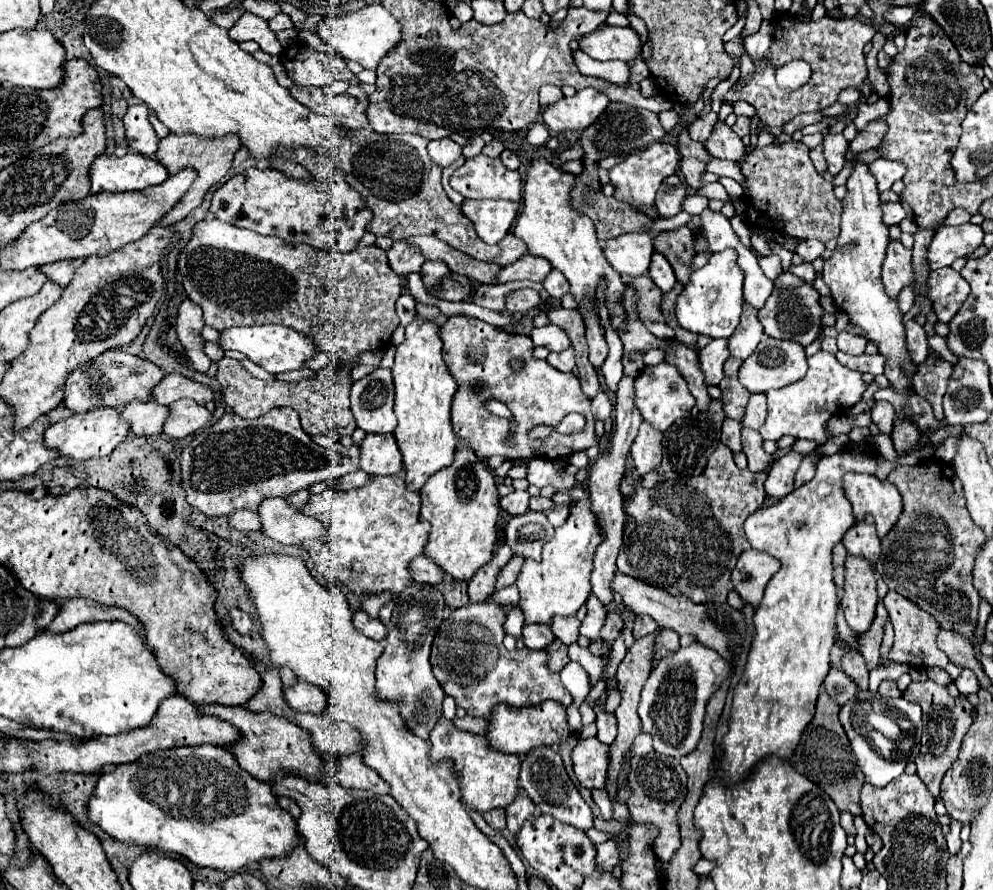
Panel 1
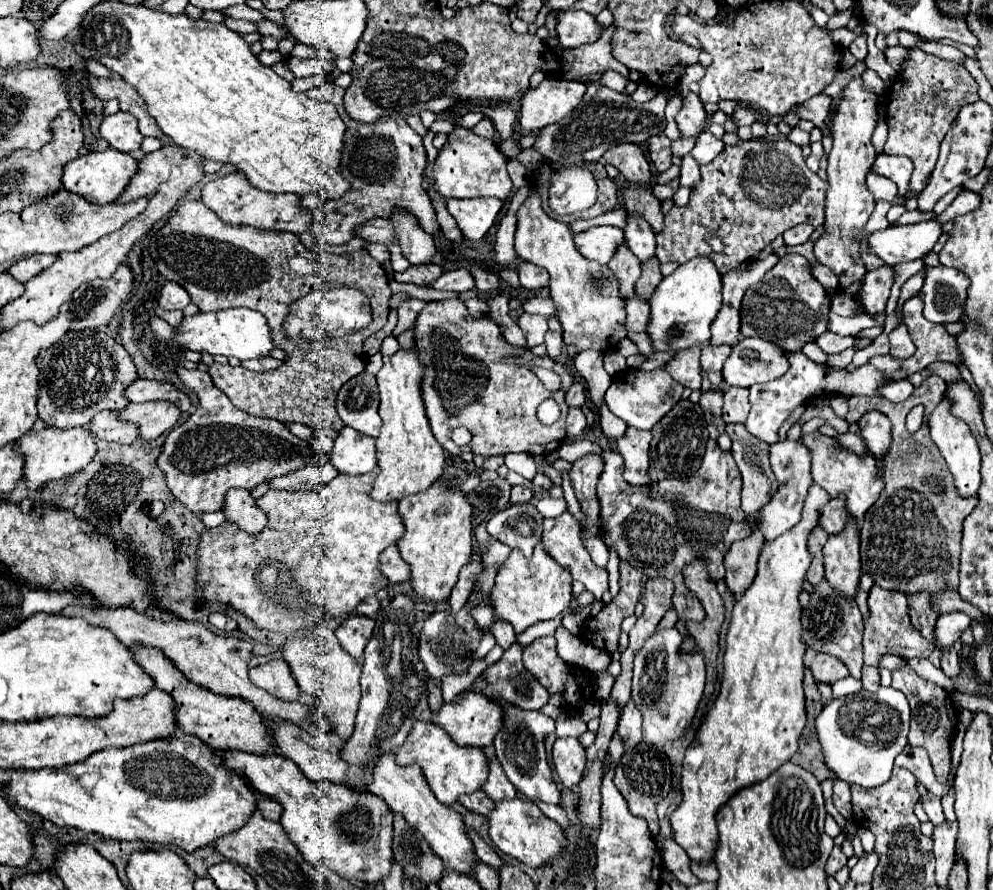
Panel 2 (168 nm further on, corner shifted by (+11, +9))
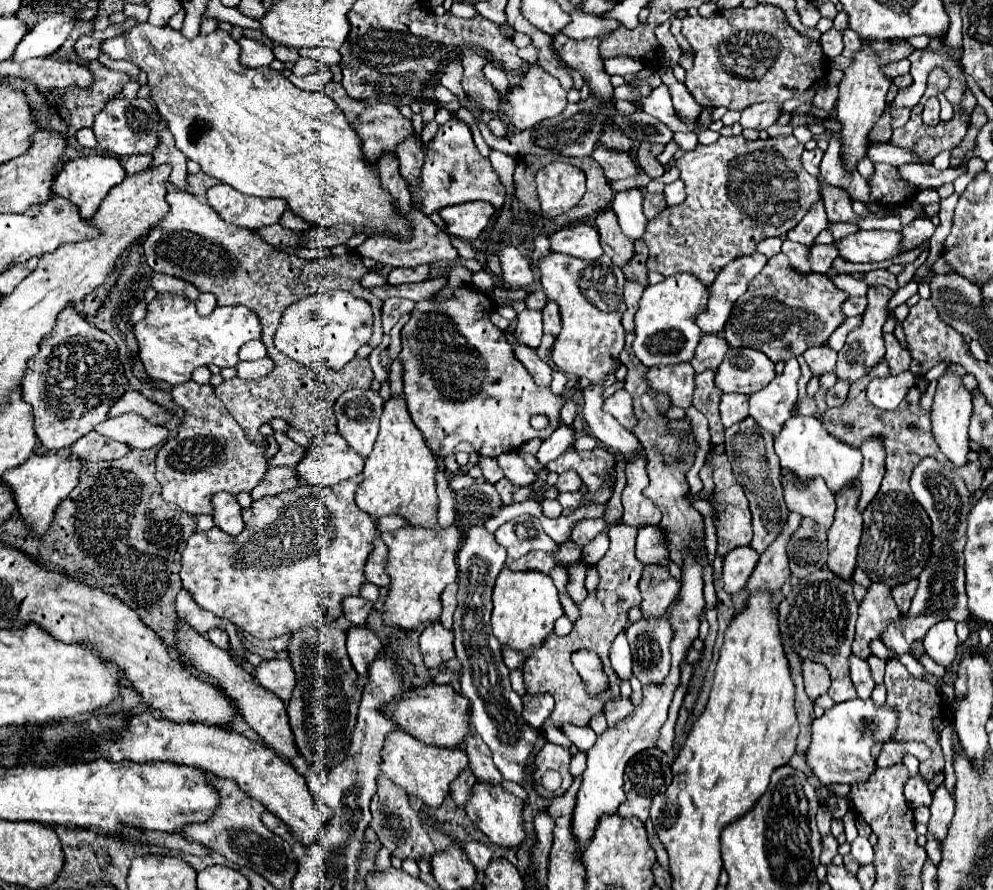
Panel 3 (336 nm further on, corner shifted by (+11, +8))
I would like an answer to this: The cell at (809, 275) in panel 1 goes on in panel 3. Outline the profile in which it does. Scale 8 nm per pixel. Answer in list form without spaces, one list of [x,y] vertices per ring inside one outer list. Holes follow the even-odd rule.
[[[756,252],[736,258],[720,270],[720,276],[716,276],[710,286],[708,308],[696,318],[696,324],[704,334],[720,334],[724,330],[734,302],[746,292],[748,284],[760,274],[766,262],[768,258]]]

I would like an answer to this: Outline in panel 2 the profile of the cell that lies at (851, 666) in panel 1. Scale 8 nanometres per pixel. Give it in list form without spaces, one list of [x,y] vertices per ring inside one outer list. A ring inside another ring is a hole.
[[[818,653],[810,665],[810,671],[816,679],[816,683],[834,683],[838,679],[848,677],[848,671],[844,671],[844,665],[838,659],[832,659],[830,655]]]

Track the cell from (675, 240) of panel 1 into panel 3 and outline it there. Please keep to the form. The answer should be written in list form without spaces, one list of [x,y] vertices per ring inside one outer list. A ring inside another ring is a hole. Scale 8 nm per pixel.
[[[598,146],[592,154],[592,158],[604,168],[604,176],[612,180],[622,180],[622,178],[634,178],[640,174],[638,164],[632,160],[630,154],[618,154],[612,150],[606,150]]]

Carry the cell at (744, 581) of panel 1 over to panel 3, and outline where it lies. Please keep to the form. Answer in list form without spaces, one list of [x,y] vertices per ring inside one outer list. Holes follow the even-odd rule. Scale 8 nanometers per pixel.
[[[750,546],[734,548],[724,556],[724,590],[728,594],[738,594],[744,590],[746,580],[750,580],[760,554]]]

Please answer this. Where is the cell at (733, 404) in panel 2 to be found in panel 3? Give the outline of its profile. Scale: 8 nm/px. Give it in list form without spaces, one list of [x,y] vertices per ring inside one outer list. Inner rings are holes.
[[[724,394],[720,402],[720,416],[724,428],[744,420],[748,416],[748,396],[744,394]]]

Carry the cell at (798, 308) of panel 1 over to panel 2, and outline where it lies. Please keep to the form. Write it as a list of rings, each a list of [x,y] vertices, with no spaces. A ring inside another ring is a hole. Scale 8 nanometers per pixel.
[[[776,265],[762,279],[762,289],[748,289],[740,307],[740,335],[760,337],[776,343],[784,351],[802,351],[802,347],[818,339],[828,329],[830,301],[826,289],[810,271],[784,271]]]

